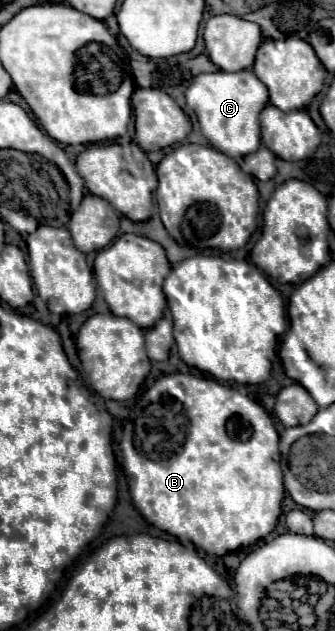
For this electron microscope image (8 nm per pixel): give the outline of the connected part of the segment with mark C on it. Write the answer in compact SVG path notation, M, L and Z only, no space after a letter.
M244 69L238 73L200 73L186 89L186 105L194 109L208 143L224 155L244 157L260 147L258 115L268 105L268 89L266 85L262 85L262 81L258 81L252 69Z

